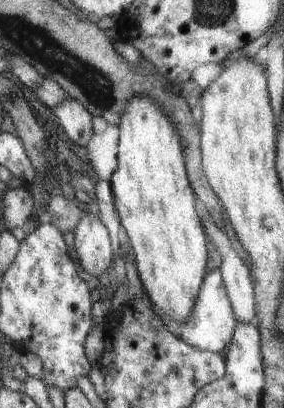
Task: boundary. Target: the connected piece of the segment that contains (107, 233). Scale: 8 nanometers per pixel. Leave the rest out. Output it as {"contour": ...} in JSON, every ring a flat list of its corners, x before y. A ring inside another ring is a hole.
{"contour":[[83,207,85,211,81,224,76,230,76,247,81,259,82,267,86,269,95,278,101,275,103,271,111,267,115,254,118,251,118,246,112,237,112,232,107,226,107,223,102,219,102,215,95,215,95,213,89,213]]}

